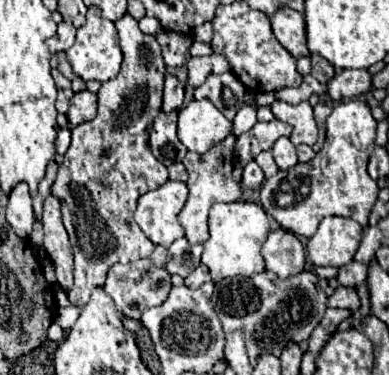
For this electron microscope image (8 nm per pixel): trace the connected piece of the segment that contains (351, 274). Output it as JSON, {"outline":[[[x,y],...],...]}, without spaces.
{"outline":[[[352,261],[352,263],[340,267],[338,281],[340,281],[340,285],[344,285],[344,287],[356,287],[356,285],[360,285],[360,283],[366,281],[366,271],[368,271],[368,267],[366,267],[364,263]]]}

